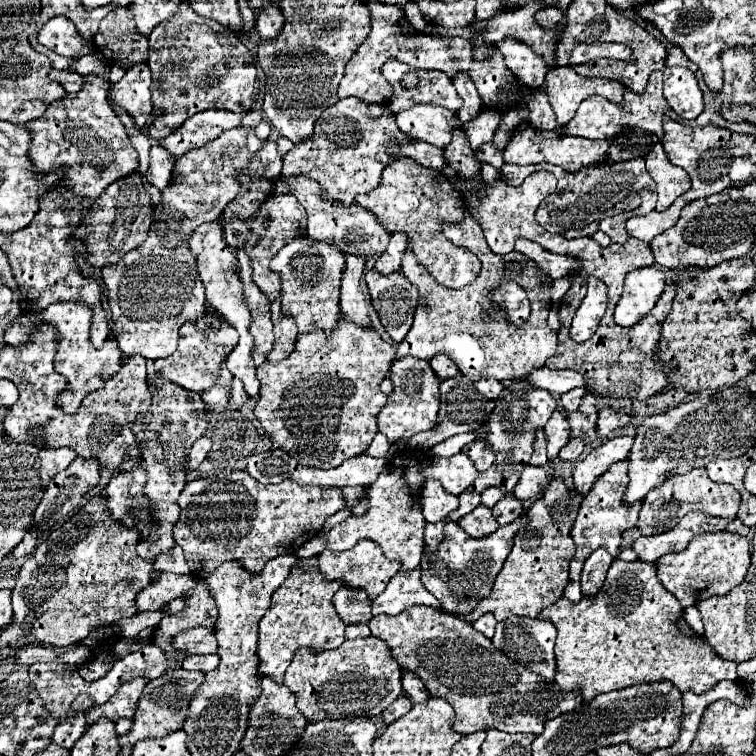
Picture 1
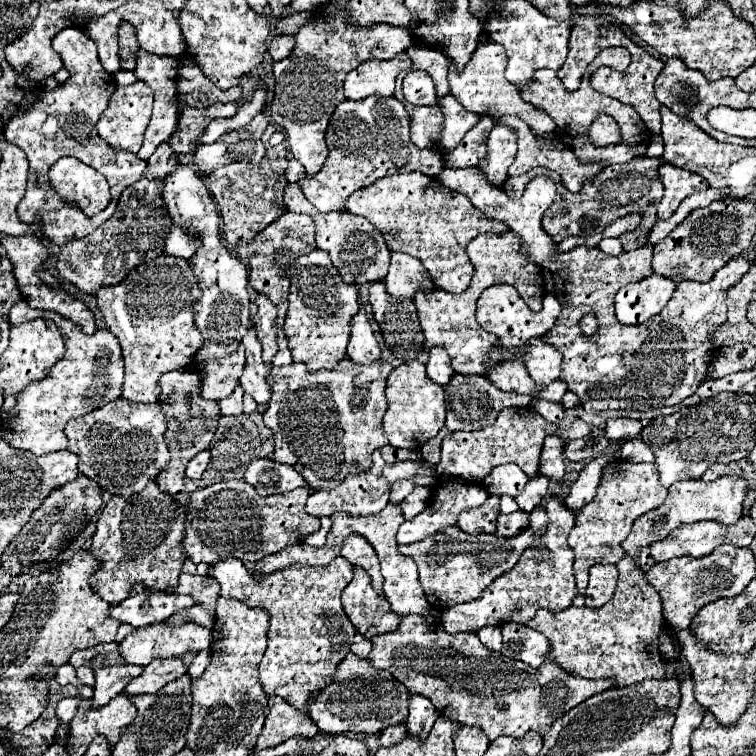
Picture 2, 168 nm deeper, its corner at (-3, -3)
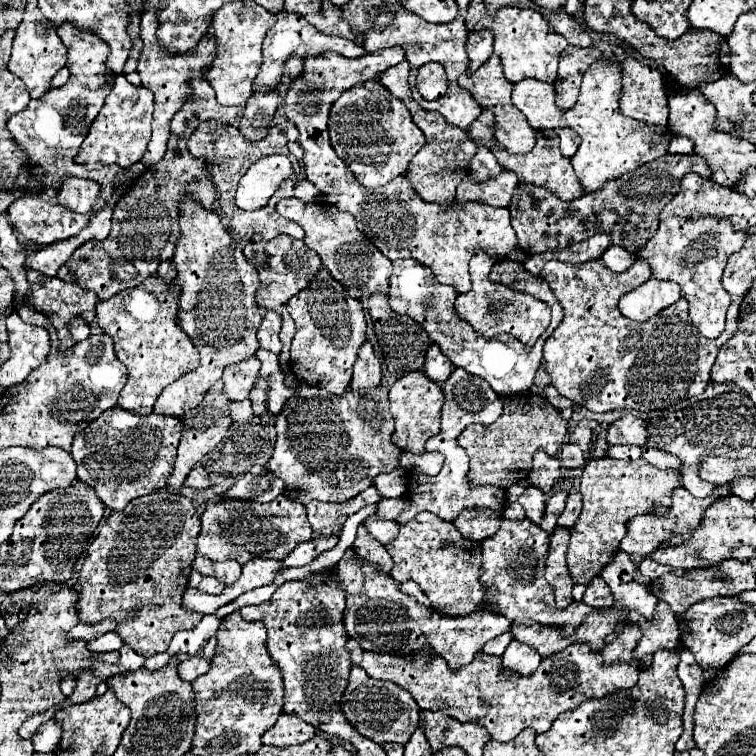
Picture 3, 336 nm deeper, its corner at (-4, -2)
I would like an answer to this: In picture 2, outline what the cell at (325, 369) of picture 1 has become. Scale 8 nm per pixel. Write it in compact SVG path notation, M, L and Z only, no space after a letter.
M344 356L336 362L332 370L308 372L306 364L292 362L284 368L272 368L268 374L268 384L272 390L268 408L264 412L264 424L274 432L274 460L280 464L294 466L314 490L336 488L346 474L362 472L370 466L370 456L376 448L388 444L382 430L382 416L386 412L384 386L392 364L386 360L374 360L370 364L356 364L352 358Z

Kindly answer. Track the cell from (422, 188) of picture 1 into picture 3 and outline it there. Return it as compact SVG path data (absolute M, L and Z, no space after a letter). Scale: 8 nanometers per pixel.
M399 47L377 51L377 55L365 55L361 59L345 59L341 55L323 55L305 59L305 73L293 83L285 99L285 115L299 129L299 145L303 149L305 177L325 195L325 199L339 211L347 211L355 217L359 231L391 261L415 259L429 267L439 283L451 285L457 293L471 289L469 261L477 249L485 251L493 259L501 259L519 247L513 233L509 211L479 203L467 203L467 207L451 205L447 211L435 203L425 203L411 187L405 175L395 177L385 187L371 191L357 183L349 167L337 157L327 135L327 117L333 101L351 85L371 81L389 67L401 63L405 53Z

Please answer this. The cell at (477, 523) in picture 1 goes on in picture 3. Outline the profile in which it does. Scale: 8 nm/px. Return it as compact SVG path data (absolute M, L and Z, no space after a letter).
M487 509L461 511L461 515L453 521L457 531L465 539L473 539L473 541L483 541L483 539L495 535L499 531L499 523L501 523L501 519L497 519L497 515L493 515Z

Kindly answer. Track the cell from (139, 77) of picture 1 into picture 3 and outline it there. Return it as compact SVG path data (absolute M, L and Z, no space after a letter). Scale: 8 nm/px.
M117 75L111 93L105 99L105 105L97 119L93 121L89 135L79 147L75 161L85 165L89 171L101 169L105 165L129 167L137 163L151 139L151 115L153 115L153 93L145 87L131 85L123 75Z

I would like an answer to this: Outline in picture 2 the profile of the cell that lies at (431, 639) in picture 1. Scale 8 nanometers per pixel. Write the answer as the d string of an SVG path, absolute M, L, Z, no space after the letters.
M404 614L400 616L400 624L396 630L378 634L372 638L372 652L368 658L372 666L388 670L400 680L412 694L422 694L432 700L434 708L464 724L464 726L478 726L488 740L496 740L498 736L512 736L522 738L526 732L534 730L544 736L552 722L564 716L570 708L578 706L586 698L612 688L612 680L584 680L578 676L568 676L556 662L546 660L540 668L532 668L520 660L512 660L486 648L476 634L448 634L440 620L418 616L418 614Z

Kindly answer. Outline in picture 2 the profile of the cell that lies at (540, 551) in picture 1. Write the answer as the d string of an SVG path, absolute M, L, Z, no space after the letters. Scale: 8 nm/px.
M552 496L546 504L546 514L550 518L546 534L538 538L538 542L524 550L522 558L516 562L516 566L504 576L500 576L496 582L492 582L478 600L464 602L458 606L448 608L442 614L442 624L448 634L456 632L478 632L478 628L484 628L488 624L502 626L508 622L526 624L534 618L534 614L540 608L546 608L550 612L560 612L568 606L572 606L574 596L578 594L576 582L574 582L574 552L568 546L566 538L570 530L576 524L576 514L560 502L556 496Z

